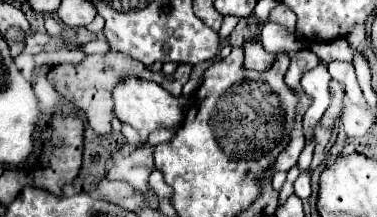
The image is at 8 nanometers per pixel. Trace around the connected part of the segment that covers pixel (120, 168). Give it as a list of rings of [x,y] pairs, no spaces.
[[[139,143],[129,155],[123,153],[123,149],[117,149],[113,153],[113,167],[107,171],[107,179],[119,179],[129,183],[133,189],[141,191],[145,197],[149,197],[149,175],[155,169],[153,161],[153,145]]]

